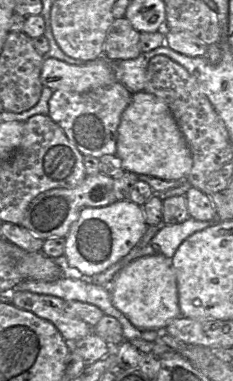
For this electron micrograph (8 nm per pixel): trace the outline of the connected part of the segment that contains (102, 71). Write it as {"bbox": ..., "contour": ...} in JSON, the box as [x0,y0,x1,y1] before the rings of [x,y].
{"bbox":[40,57,115,93],"contour":[[[45,57],[40,73],[44,87],[83,93],[95,88],[108,86],[115,80],[111,61],[100,57],[84,65],[71,65],[51,57]]]}

